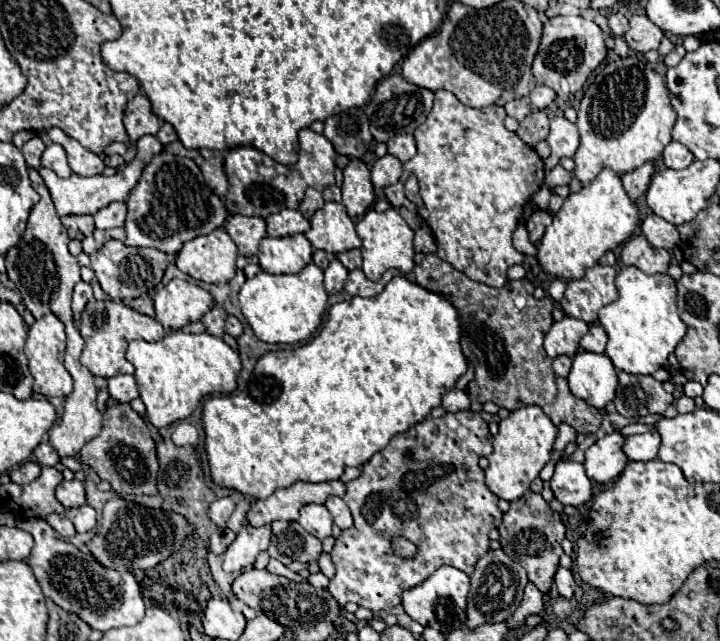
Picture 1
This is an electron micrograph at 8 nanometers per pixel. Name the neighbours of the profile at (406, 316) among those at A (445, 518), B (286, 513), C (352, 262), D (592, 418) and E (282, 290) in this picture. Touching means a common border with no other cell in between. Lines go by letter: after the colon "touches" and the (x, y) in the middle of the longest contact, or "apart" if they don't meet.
A: touches (393, 437)
B: touches (293, 484)
C: apart
D: touches (454, 305)
E: touches (317, 330)

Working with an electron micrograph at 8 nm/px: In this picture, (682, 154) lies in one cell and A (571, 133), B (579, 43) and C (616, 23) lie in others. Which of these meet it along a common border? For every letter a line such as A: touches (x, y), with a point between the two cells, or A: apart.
A: apart
B: apart
C: apart

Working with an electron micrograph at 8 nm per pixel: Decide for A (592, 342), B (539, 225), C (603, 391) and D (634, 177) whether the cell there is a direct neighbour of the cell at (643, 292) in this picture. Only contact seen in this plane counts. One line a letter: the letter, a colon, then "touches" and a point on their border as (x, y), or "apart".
A: touches (605, 334)
B: apart
C: touches (611, 361)
D: apart

